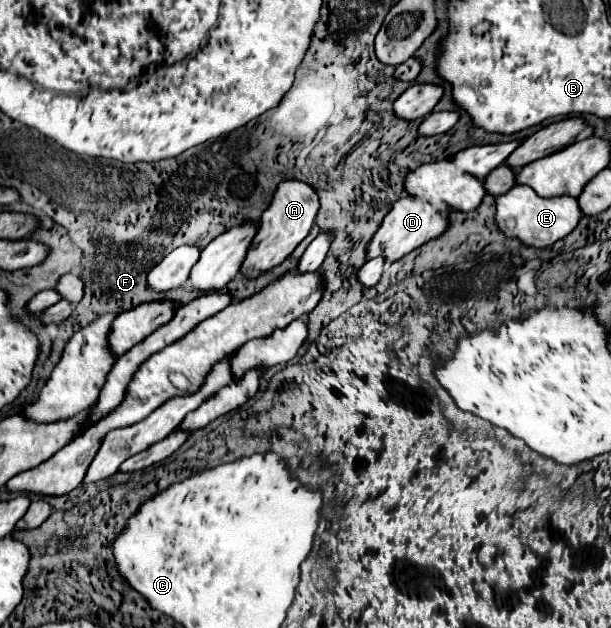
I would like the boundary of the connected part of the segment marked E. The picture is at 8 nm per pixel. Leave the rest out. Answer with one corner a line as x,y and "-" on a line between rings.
515,184
509,192
497,196
497,222
499,228
507,236
517,236
527,246
543,248
551,246
557,240
565,238
583,218
583,210
579,208
579,200
573,196
555,196
555,198
541,198
531,186

